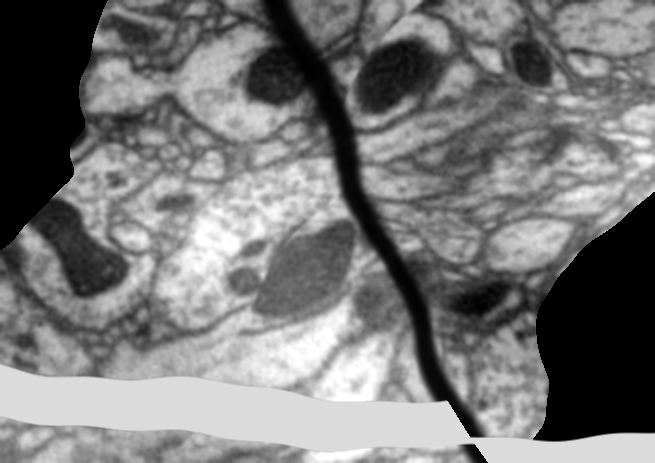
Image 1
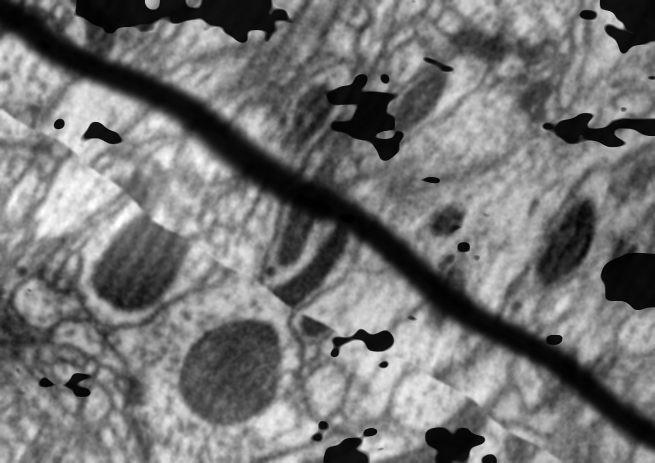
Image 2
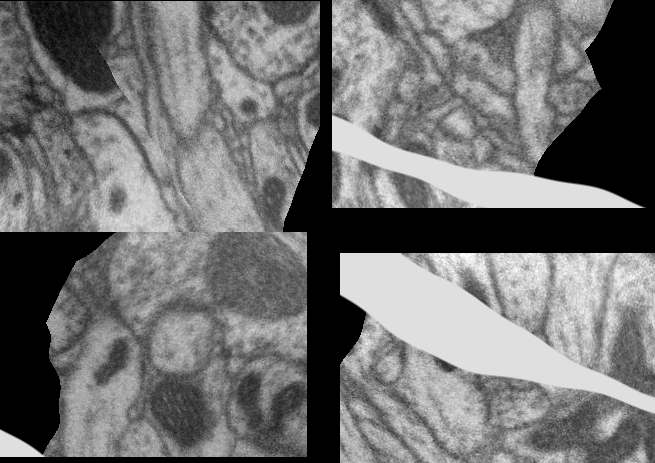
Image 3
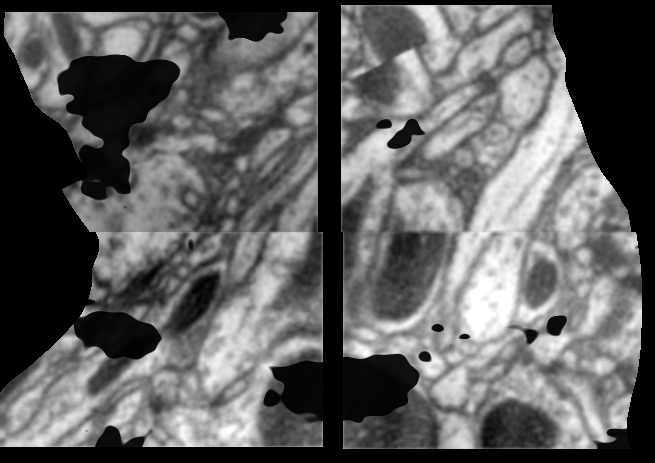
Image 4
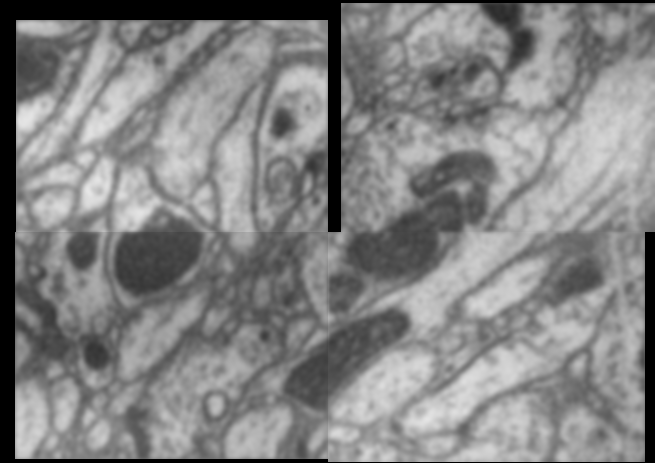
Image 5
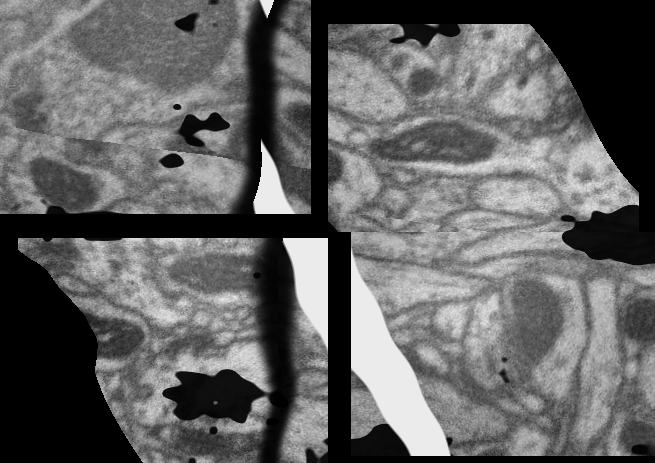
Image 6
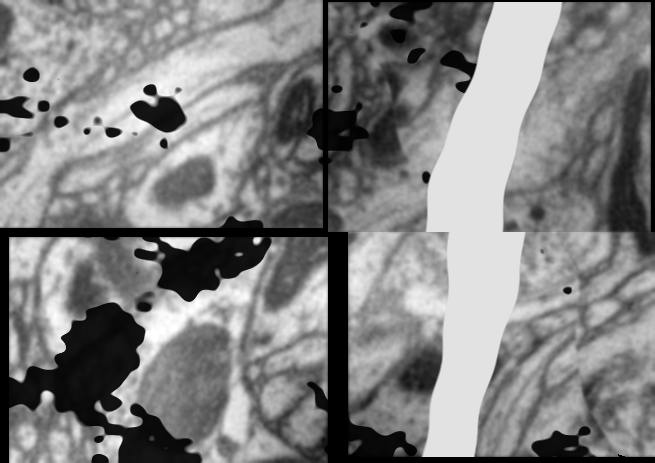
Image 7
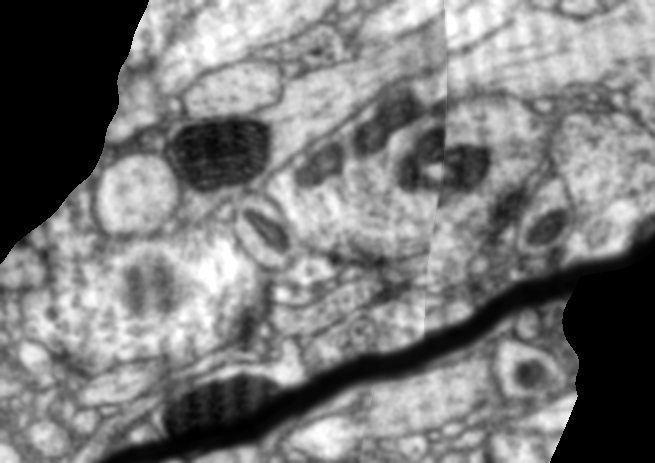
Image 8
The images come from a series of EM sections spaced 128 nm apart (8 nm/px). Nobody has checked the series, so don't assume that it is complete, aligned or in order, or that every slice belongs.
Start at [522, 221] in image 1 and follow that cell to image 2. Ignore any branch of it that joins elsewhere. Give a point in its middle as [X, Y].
[326, 388]

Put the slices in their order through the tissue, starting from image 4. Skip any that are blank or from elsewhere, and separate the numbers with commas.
4, 6, 1, 5, 8, 3, 2, 7

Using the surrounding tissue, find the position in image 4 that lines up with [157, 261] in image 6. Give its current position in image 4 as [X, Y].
[102, 395]

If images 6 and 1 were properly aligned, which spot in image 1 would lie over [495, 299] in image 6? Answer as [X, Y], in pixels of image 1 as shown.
[386, 127]

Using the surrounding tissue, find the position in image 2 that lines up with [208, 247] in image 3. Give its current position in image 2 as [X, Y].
[219, 421]

